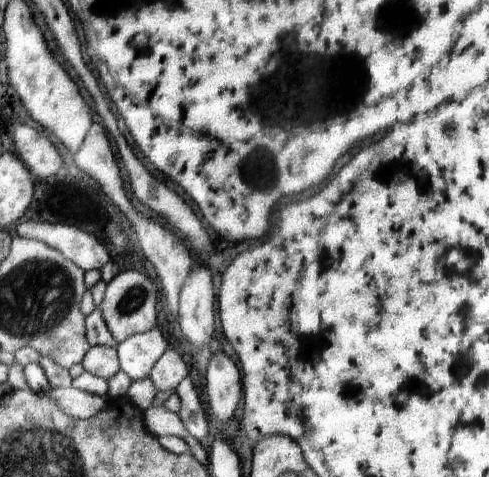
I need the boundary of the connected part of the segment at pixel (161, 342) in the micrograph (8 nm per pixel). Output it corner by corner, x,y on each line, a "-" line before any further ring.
155,326
126,338
116,351
121,370
134,381
150,376
156,362
167,352
167,340

